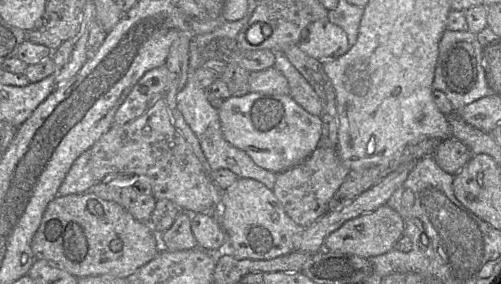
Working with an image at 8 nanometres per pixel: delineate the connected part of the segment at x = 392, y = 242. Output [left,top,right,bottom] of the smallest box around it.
[324,204,404,259]

